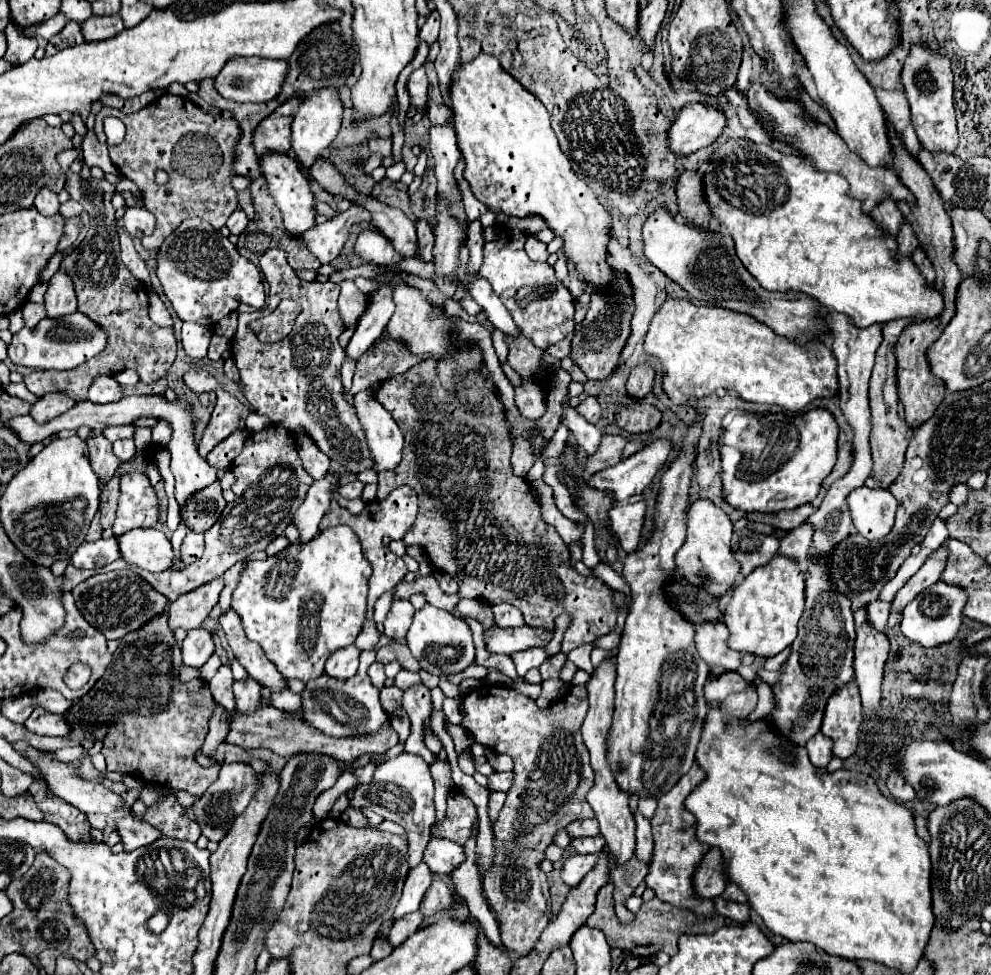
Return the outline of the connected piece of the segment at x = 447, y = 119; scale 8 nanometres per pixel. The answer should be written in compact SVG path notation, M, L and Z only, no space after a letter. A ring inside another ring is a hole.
M428 101L426 111L428 111L428 117L430 117L432 125L448 125L448 123L452 123L452 109L446 107L444 103L438 105L434 101Z

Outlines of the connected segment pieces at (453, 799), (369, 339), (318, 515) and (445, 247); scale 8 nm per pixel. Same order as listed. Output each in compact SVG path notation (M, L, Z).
M452 789L446 803L446 817L432 825L432 835L464 845L472 837L472 827L478 819L476 805L460 789Z
M390 289L378 291L358 321L358 327L346 347L346 359L358 361L372 347L372 343L382 335L384 325L392 317L392 311L394 311L392 291Z
M330 471L322 481L314 481L314 485L308 489L304 503L298 507L292 519L292 525L300 533L298 545L306 545L318 535L318 523L330 507L330 489L336 485L338 479Z
M438 201L438 219L436 219L436 229L434 229L436 245L434 245L434 261L436 261L436 293L428 295L428 301L432 301L438 309L444 303L444 297L452 297L456 287L454 283L458 281L454 277L456 271L456 251L462 239L462 229L460 225L450 217L446 203Z

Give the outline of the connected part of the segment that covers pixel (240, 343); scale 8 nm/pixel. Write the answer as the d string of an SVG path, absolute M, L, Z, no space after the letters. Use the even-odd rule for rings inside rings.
M268 249L260 259L260 270L266 281L268 281L268 298L267 307L262 311L254 313L242 313L238 315L238 331L232 337L230 343L230 351L232 351L232 359L240 371L240 381L244 383L244 397L248 399L250 407L272 419L272 423L286 427L288 431L294 431L296 427L304 427L306 433L316 441L316 445L320 447L322 453L326 453L328 457L344 457L340 459L340 465L348 471L358 475L364 469L372 467L372 453L366 447L364 441L364 429L356 417L354 407L346 401L344 387L340 381L340 367L344 361L344 351L338 345L338 335L344 331L344 323L340 321L338 315L338 295L340 295L340 285L336 283L320 283L320 281L302 281L296 271L290 267L288 263L287 253L279 249ZM284 299L292 299L296 303L300 303L302 311L294 323L294 329L290 335L286 335L282 341L276 343L262 343L256 333L250 329L250 323L260 319L262 315L266 315L274 311L277 305Z

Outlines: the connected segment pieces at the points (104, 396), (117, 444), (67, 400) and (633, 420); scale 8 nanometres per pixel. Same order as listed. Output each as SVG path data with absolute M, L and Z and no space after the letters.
M98 375L88 389L88 399L92 403L112 403L120 401L120 397L122 397L120 385L116 383L114 377L108 375Z
M133 438L119 439L113 443L114 454L122 461L126 461L136 453Z
M48 393L48 395L40 397L36 405L32 405L30 417L36 423L48 423L50 419L54 419L54 417L66 413L68 409L72 409L74 405L76 405L76 401L66 393Z
M632 403L628 407L622 407L616 415L618 425L630 433L652 431L654 427L658 427L660 419L662 419L662 413L648 403Z

